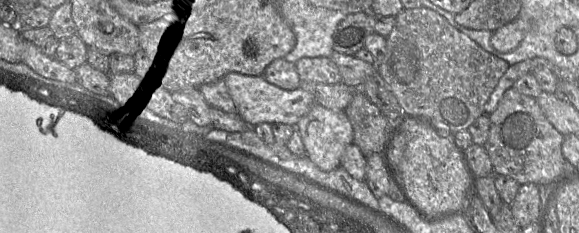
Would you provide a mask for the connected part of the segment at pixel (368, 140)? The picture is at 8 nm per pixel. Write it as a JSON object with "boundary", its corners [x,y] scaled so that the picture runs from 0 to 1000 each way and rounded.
{"boundary":[[[623,386],[611,395],[608,433],[594,472],[610,549],[610,614],[630,674],[655,657],[661,631],[674,519]]]}

